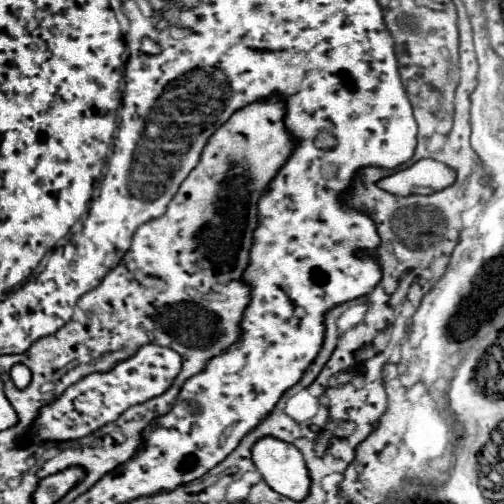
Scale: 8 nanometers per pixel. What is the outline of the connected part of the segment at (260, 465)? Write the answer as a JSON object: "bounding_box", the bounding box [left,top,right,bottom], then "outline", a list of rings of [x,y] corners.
{"bounding_box":[252,436,310,502],"outline":[[[264,436],[252,446],[252,462],[264,482],[278,494],[296,502],[310,490],[310,476],[300,450],[274,436]]]}

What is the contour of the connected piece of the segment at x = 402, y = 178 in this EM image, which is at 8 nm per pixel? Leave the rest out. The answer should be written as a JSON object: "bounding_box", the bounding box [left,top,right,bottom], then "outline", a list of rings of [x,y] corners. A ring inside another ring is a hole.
{"bounding_box":[376,158,454,196],"outline":[[[422,158],[412,166],[378,180],[376,184],[394,196],[410,196],[410,194],[432,194],[450,186],[452,182],[454,172],[450,172],[446,164],[432,158]]]}

